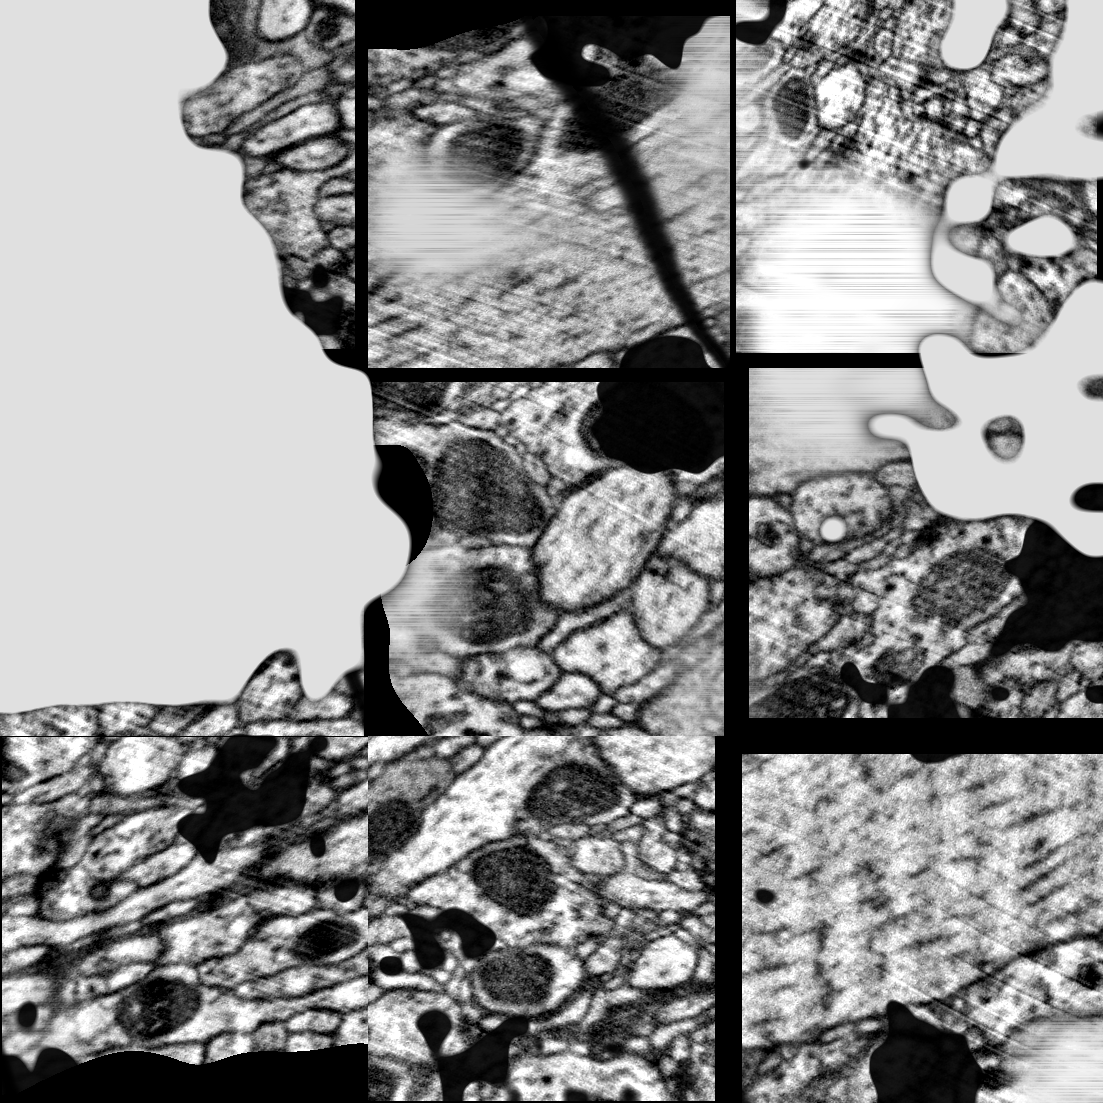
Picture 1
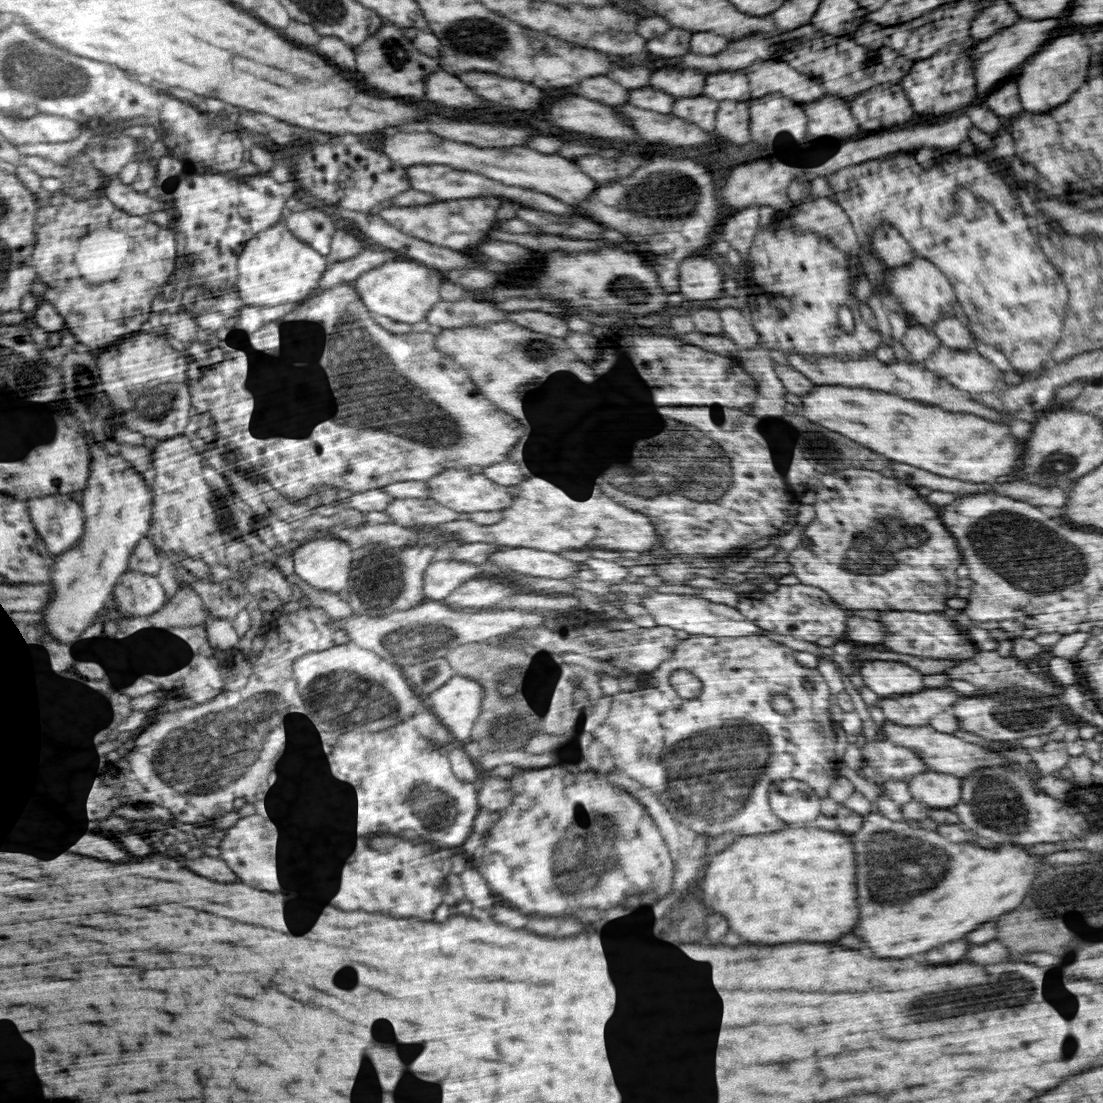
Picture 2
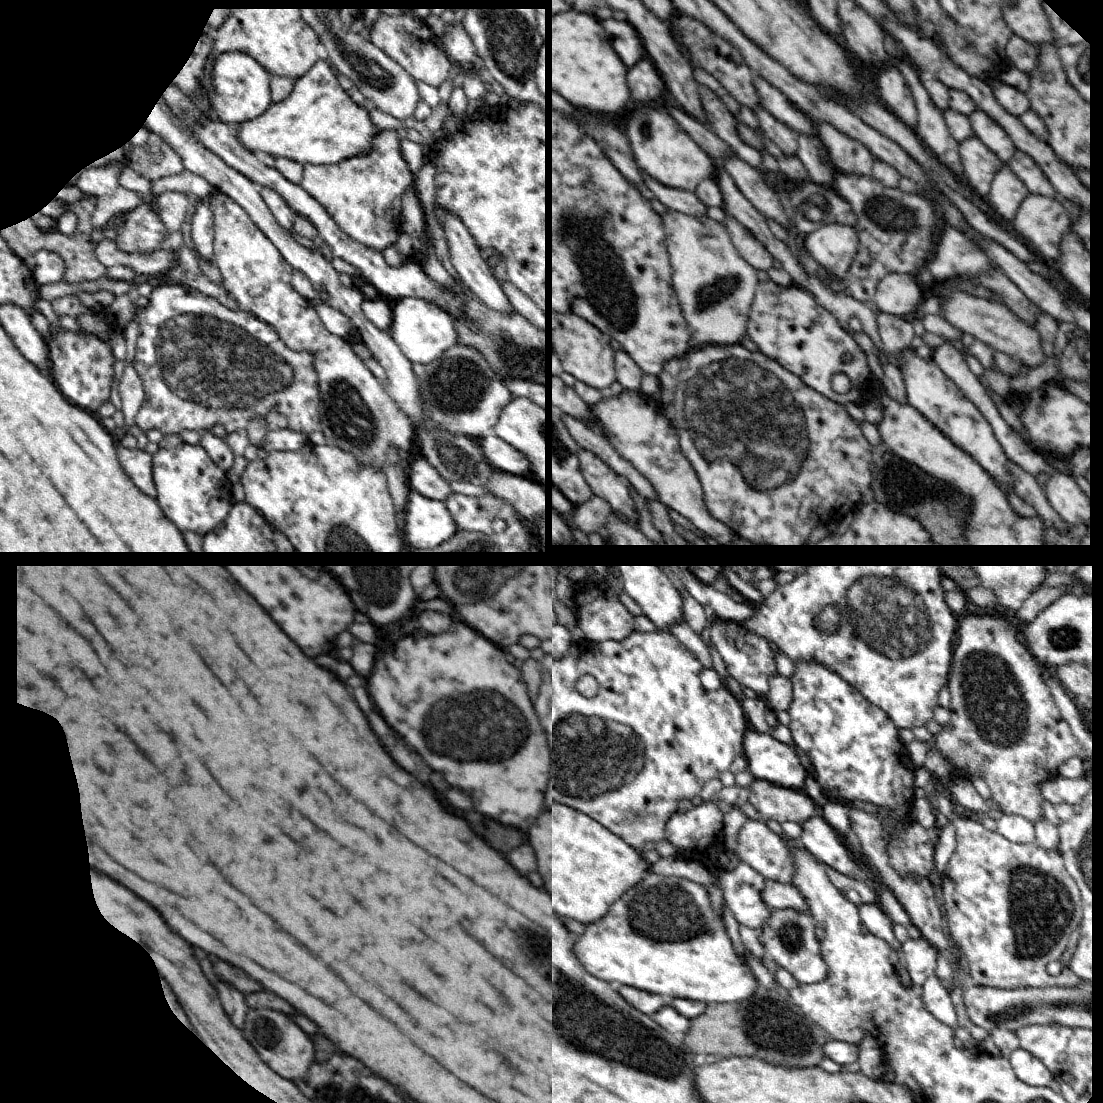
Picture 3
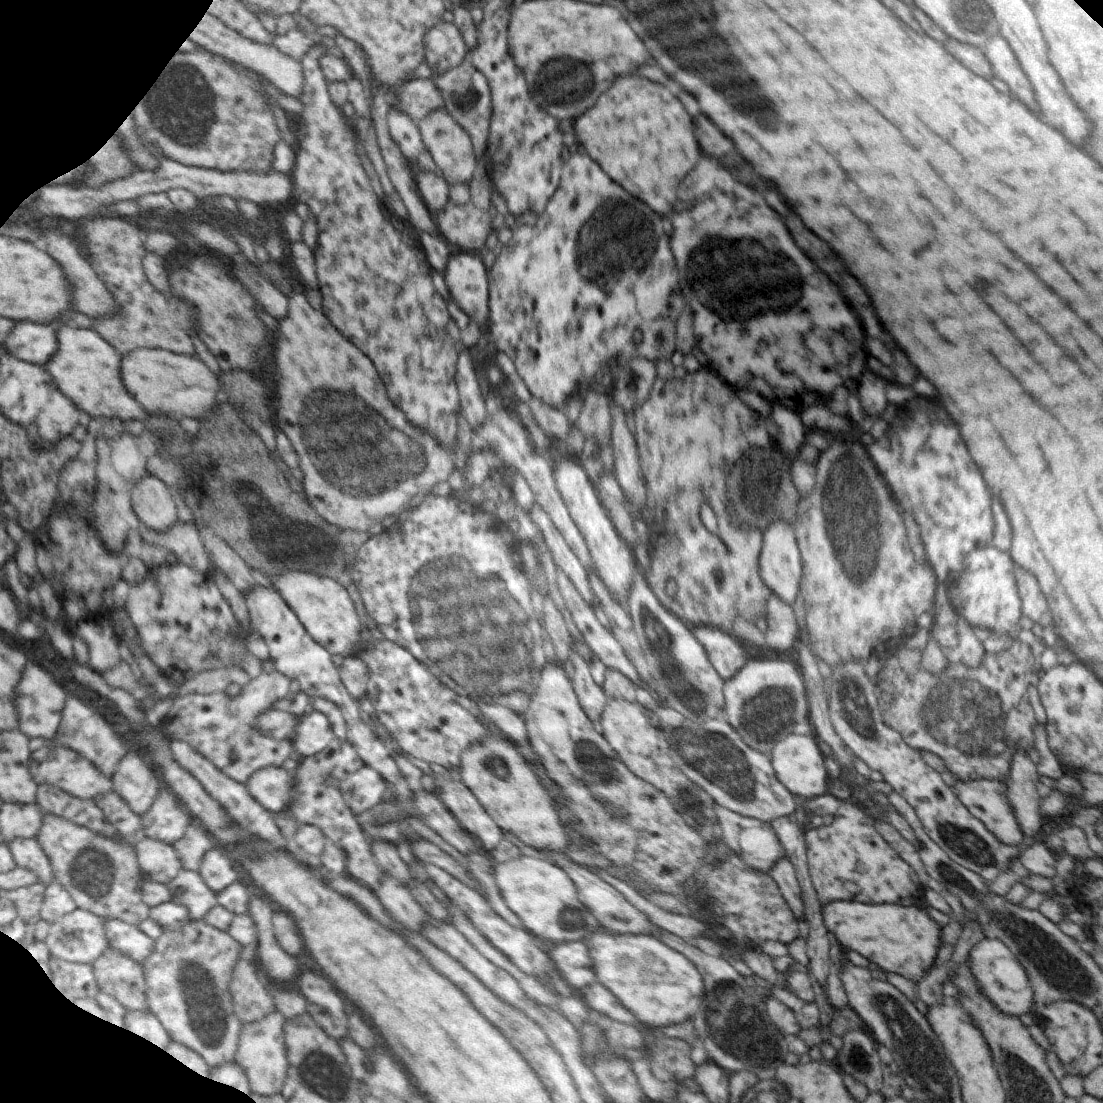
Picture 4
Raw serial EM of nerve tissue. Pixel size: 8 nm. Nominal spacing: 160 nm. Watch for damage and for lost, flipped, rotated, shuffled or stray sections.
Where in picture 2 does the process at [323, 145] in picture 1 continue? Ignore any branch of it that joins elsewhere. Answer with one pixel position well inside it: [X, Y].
[541, 564]

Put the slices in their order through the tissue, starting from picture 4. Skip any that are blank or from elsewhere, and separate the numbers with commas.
4, 3, 2, 1

